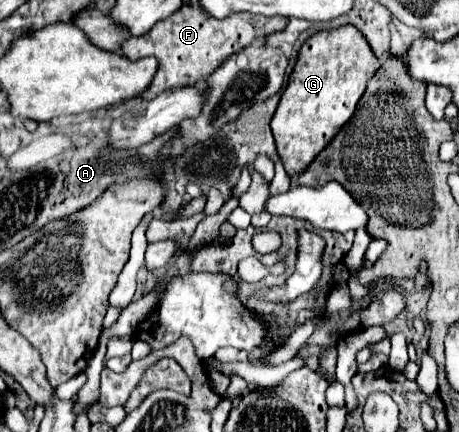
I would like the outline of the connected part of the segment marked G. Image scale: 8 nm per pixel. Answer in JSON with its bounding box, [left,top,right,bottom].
[271,27,381,177]

